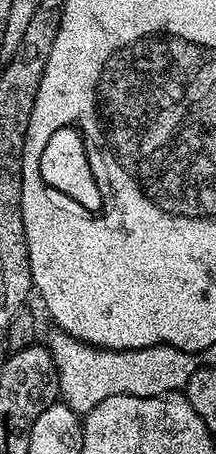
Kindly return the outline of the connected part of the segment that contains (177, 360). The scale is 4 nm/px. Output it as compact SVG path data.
M53 330L47 347L57 368L60 399L78 414L90 412L99 406L99 402L112 396L162 396L168 392L181 392L199 367L194 353L166 344L112 352L110 348L94 348L92 344L85 344L60 330Z

